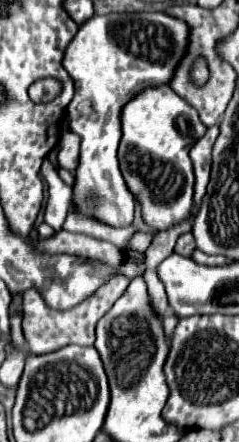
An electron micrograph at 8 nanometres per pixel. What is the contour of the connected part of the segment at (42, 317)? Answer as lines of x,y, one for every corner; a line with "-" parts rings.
116,275
114,279
110,279
106,283
106,287
100,287
92,297
88,297
78,307
68,309
68,311
50,309
36,289
26,291
22,297
22,307
24,307
22,329
26,343
28,343
28,351
34,355
46,355
50,351
58,351
72,343
74,345
94,345
94,327
96,327
100,315
104,315
112,307
112,303
122,295
122,291
128,287
128,283
130,281
126,277

